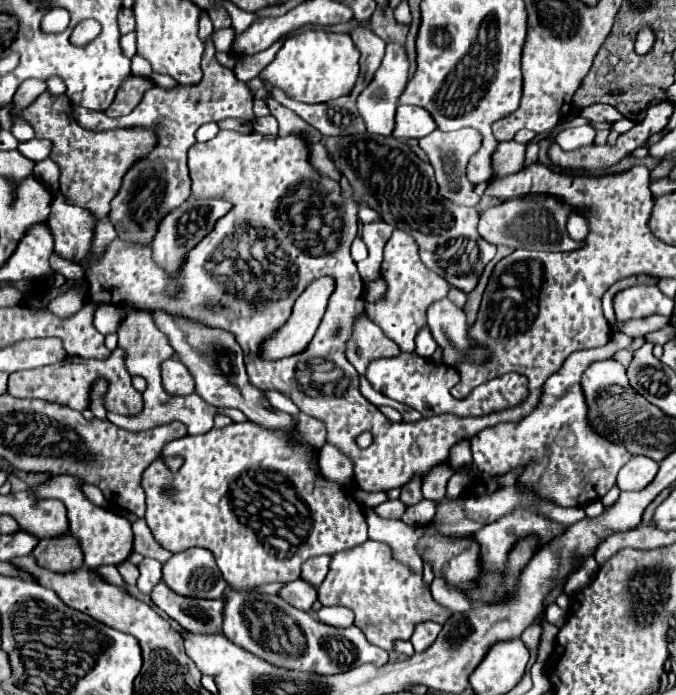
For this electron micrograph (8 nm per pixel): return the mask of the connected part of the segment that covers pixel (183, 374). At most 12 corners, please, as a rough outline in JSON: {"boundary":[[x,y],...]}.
{"boundary":[[182,362],[162,364],[162,386],[172,396],[194,392],[194,378]]}

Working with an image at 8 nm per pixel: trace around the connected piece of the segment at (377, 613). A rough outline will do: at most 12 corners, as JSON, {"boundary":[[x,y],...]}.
{"boundary":[[376,540],[332,556],[322,606],[386,652],[452,614]]}

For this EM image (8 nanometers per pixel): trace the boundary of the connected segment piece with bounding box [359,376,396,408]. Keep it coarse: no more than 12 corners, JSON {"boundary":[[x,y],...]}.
{"boundary":[[365,376],[360,377],[359,390],[377,407],[391,406],[395,400],[374,390]]}

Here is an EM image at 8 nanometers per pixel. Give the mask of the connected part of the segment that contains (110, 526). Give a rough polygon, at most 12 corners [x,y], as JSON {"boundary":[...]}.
{"boundary":[[50,476],[38,498],[62,500],[84,564],[118,566],[132,524],[92,504],[68,476]]}

